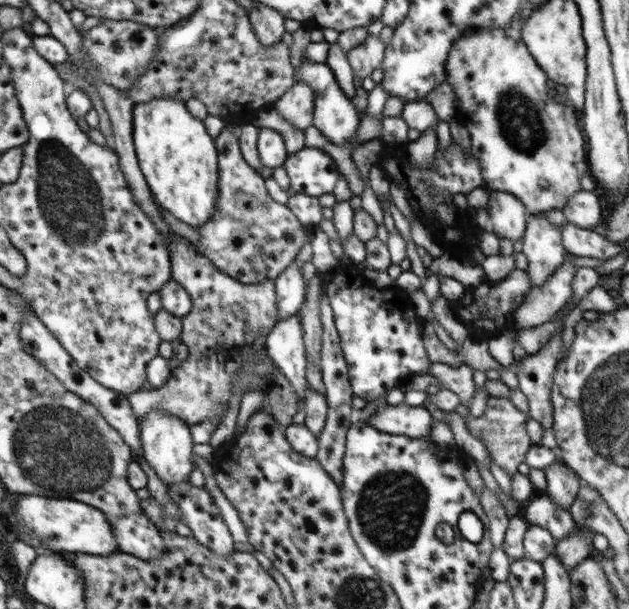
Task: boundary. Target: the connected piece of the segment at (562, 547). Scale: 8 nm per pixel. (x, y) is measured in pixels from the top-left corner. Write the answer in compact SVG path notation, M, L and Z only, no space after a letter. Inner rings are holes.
M577 525L575 533L557 542L555 547L557 560L569 574L573 567L589 557L592 538L595 534L595 531L592 531L589 527Z

